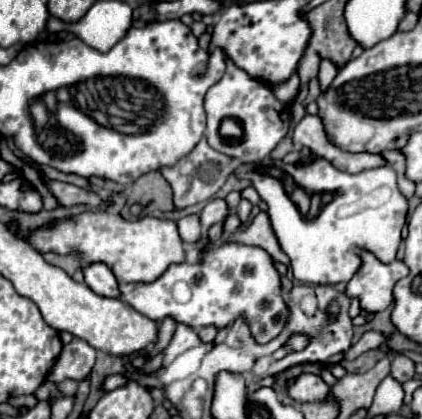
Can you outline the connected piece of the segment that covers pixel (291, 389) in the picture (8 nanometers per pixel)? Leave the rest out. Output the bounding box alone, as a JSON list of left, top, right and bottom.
[285,373,331,403]

